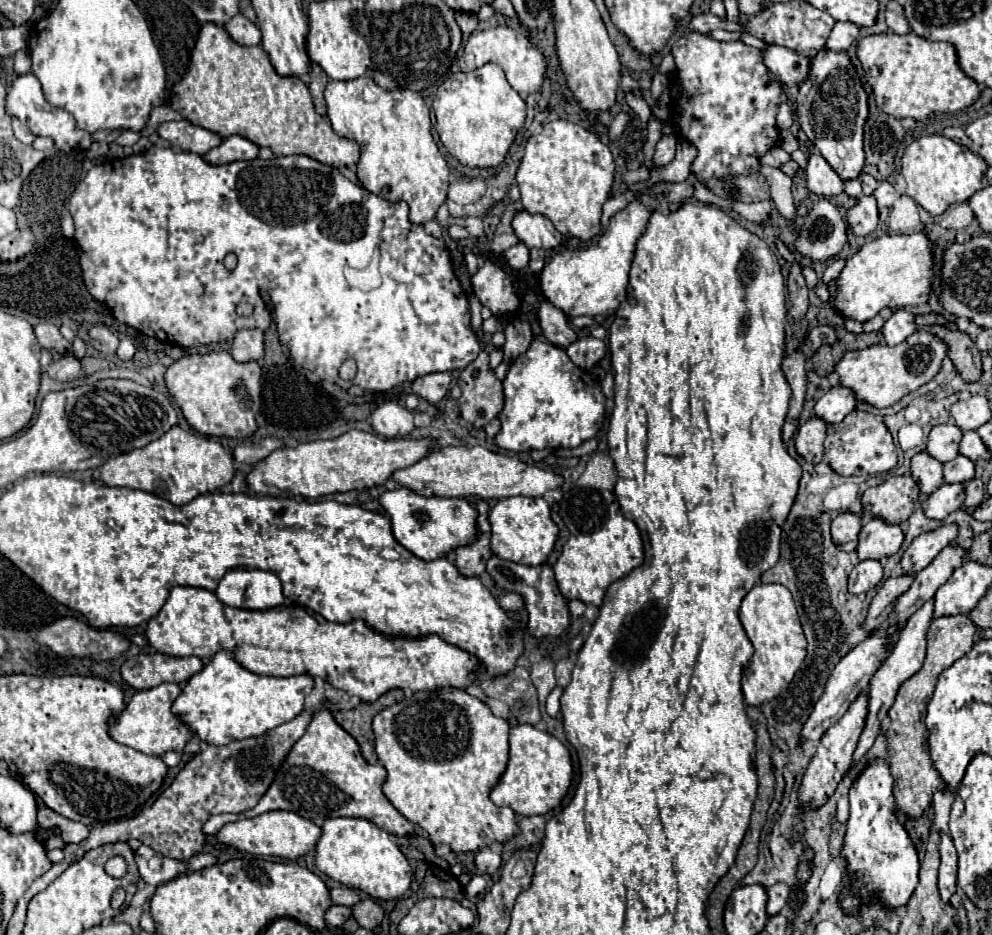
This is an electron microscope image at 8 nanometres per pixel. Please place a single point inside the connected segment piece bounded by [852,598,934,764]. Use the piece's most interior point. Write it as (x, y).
(908, 654)

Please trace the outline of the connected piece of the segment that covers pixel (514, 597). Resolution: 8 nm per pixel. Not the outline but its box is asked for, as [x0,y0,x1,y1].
[500,594,524,612]

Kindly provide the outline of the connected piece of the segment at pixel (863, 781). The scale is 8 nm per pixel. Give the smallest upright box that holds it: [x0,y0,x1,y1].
[844,758,918,912]

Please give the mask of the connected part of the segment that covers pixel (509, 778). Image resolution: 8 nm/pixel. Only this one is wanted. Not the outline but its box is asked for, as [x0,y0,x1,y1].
[490,724,572,816]

